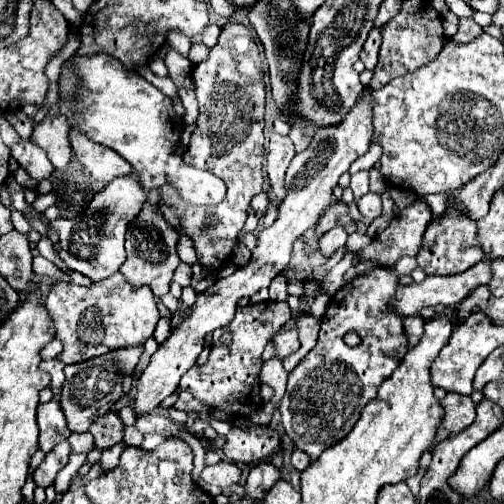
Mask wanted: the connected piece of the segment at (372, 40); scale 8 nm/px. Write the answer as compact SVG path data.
M375 28L369 32L369 38L361 52L361 62L365 64L367 70L373 70L377 66L377 56L379 56L379 30Z

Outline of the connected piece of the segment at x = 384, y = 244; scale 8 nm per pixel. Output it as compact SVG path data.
M425 200L401 210L391 224L373 242L361 250L361 260L375 260L381 266L393 266L401 256L415 256L421 246L431 210Z

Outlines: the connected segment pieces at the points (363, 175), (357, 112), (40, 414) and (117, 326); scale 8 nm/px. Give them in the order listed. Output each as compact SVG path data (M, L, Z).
M357 172L351 176L351 190L355 194L355 200L369 192L369 172Z
M363 94L355 110L347 114L347 120L343 120L339 126L317 130L311 140L311 146L307 146L307 150L299 152L291 160L291 166L285 176L287 196L279 206L279 218L271 228L263 228L257 234L257 248L249 264L237 268L235 274L231 274L229 278L219 278L203 294L197 294L193 314L175 332L171 332L169 340L163 346L159 346L159 350L151 356L149 366L145 368L135 386L137 390L135 390L133 410L137 418L153 412L169 394L177 390L181 376L195 364L199 352L203 350L205 334L211 334L217 328L225 328L231 322L237 310L237 300L243 296L253 296L261 288L267 288L271 280L287 268L291 260L293 242L303 232L307 232L317 224L325 208L331 204L331 192L337 186L339 176L347 172L349 166L369 150L369 144L371 144L371 110L367 110L367 96Z
M53 398L37 408L37 424L39 424L39 448L47 454L55 444L65 440L71 432L67 430L67 422L63 412L59 410L59 400Z
M113 274L101 282L93 282L91 288L59 282L51 288L45 306L55 322L57 338L65 346L57 356L65 364L85 362L117 348L139 346L153 334L159 322L157 302L151 290L147 286L133 288L119 274Z

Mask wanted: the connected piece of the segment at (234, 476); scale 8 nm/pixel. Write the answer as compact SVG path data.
M217 462L215 466L205 466L205 470L201 472L201 478L207 484L215 484L219 488L229 488L231 484L237 484L241 478L241 470L237 464L233 462Z

